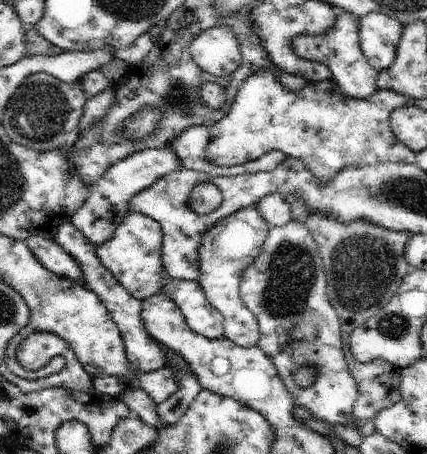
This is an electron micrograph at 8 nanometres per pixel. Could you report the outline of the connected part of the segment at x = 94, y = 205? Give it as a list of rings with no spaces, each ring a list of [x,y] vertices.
[[[168,146],[162,149],[143,149],[134,152],[131,156],[123,158],[117,164],[109,167],[109,170],[101,176],[99,182],[92,186],[89,198],[73,214],[70,222],[74,224],[79,232],[85,235],[89,242],[99,246],[113,236],[113,233],[123,222],[127,213],[131,211],[131,200],[137,194],[147,190],[149,186],[155,184],[162,176],[169,172],[175,172],[175,170],[180,168],[181,162],[179,162],[177,154],[171,152]]]

